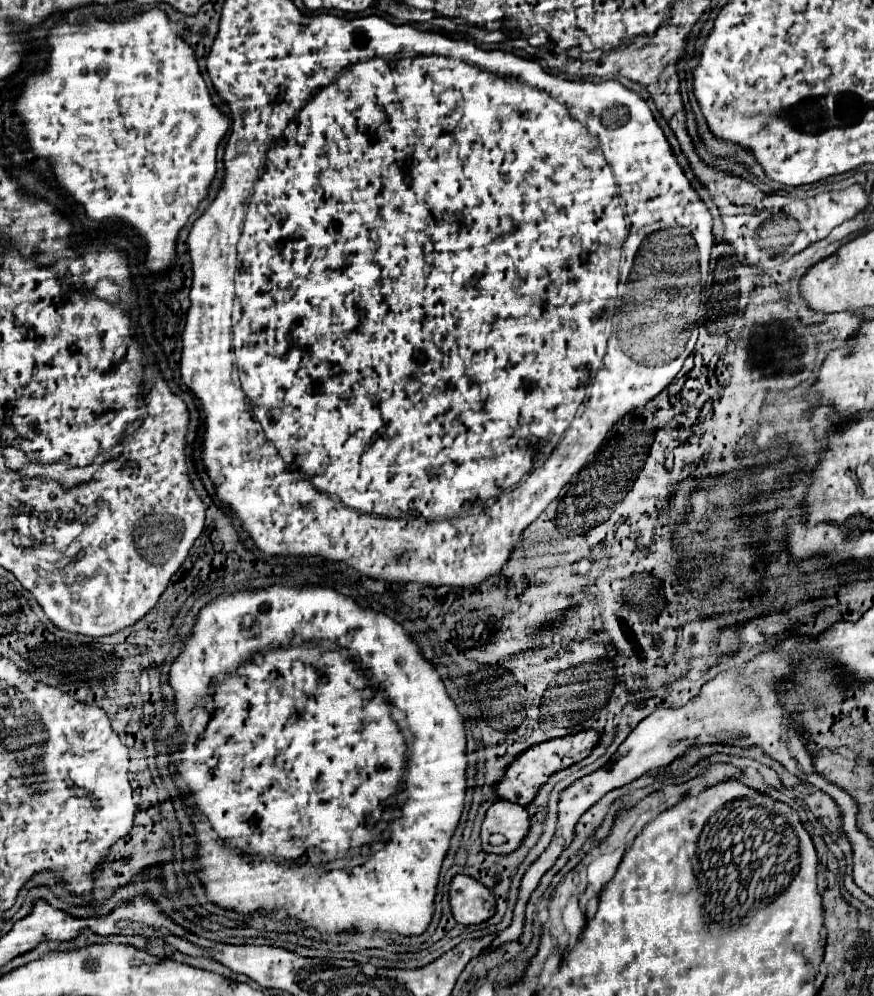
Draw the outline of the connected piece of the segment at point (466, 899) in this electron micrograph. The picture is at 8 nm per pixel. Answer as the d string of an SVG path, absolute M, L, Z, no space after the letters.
M456 875L450 883L450 909L458 923L474 925L494 915L494 895L476 879L468 875Z

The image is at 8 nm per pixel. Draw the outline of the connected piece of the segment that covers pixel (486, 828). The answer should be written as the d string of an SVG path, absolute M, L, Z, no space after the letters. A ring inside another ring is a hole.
M496 801L484 821L482 821L482 831L480 831L480 841L482 841L482 849L486 853L512 853L522 837L528 833L530 827L530 815L526 813L526 809L518 803L510 803L510 801ZM500 833L506 837L506 843L502 845L492 845L488 841L490 835Z

